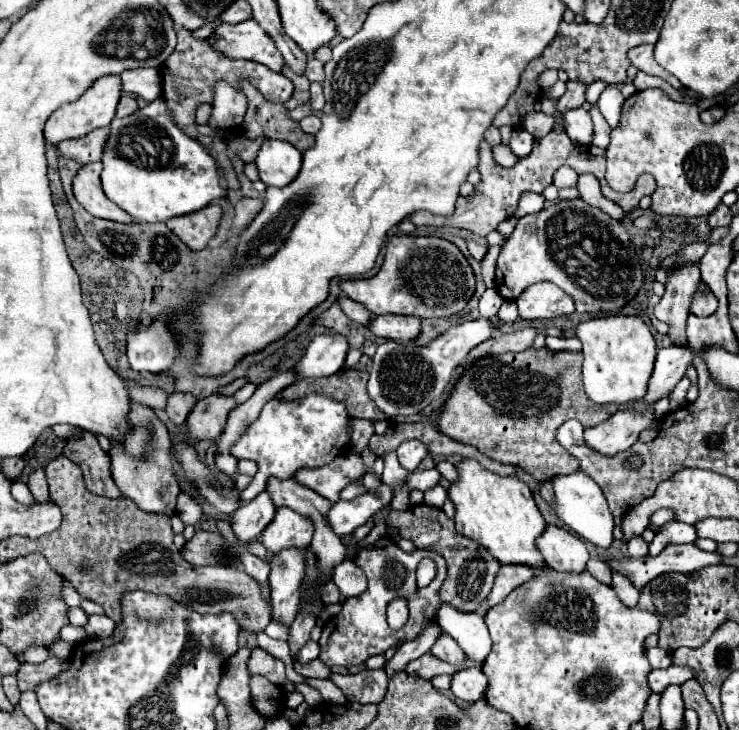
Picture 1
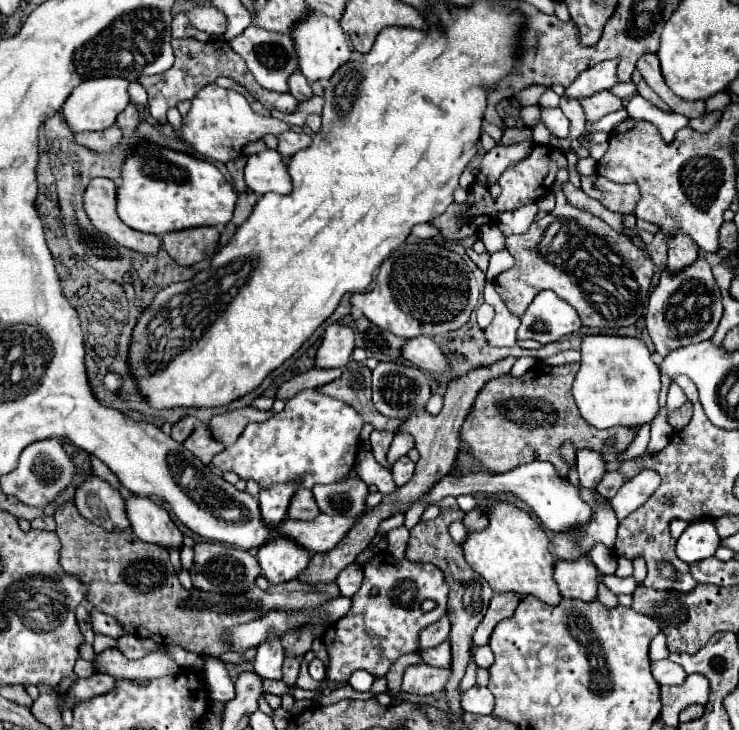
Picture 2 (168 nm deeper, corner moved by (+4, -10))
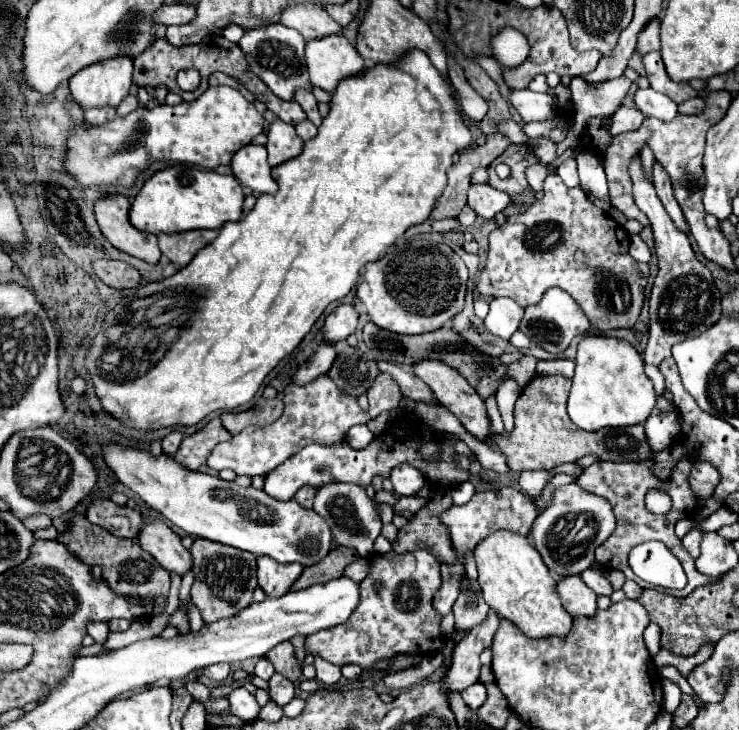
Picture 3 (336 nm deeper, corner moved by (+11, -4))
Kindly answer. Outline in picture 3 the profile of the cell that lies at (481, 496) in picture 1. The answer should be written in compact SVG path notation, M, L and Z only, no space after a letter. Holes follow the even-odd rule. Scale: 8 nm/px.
M495 532L475 548L475 562L483 598L499 618L513 622L529 638L565 638L569 634L573 618L565 612L557 596L557 582L527 536L517 536L515 532Z

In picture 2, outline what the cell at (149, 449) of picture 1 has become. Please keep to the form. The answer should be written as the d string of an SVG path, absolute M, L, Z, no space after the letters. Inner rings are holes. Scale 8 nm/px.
M130 494L126 498L126 516L132 530L144 542L154 542L160 546L182 548L182 532L172 522L168 510L152 498Z

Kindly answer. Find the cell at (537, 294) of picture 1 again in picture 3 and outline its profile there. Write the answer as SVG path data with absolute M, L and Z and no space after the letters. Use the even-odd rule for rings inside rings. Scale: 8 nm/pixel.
M551 288L549 292L545 292L545 296L541 298L539 304L525 308L525 316L521 320L521 332L529 336L529 340L533 344L537 344L539 348L551 352L551 354L561 354L569 348L571 340L579 334L585 334L591 328L589 318L585 316L585 312L579 308L579 304L561 288Z

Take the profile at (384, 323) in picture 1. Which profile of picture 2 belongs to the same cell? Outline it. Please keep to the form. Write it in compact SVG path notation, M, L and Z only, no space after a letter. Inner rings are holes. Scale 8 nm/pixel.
M418 336L406 340L406 344L402 346L402 358L430 372L444 372L448 366L442 350L434 344L430 336Z

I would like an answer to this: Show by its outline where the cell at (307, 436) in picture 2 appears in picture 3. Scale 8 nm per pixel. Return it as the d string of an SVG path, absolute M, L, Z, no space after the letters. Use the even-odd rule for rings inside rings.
M321 374L319 378L307 384L291 382L285 388L285 412L279 420L269 426L249 426L241 434L233 436L227 442L217 444L217 448L209 454L207 466L215 472L229 469L235 474L247 476L265 476L283 464L289 456L299 452L307 444L335 444L345 438L347 430L355 424L367 424L376 418L373 410L363 410L357 404L357 398L341 392L335 382Z

